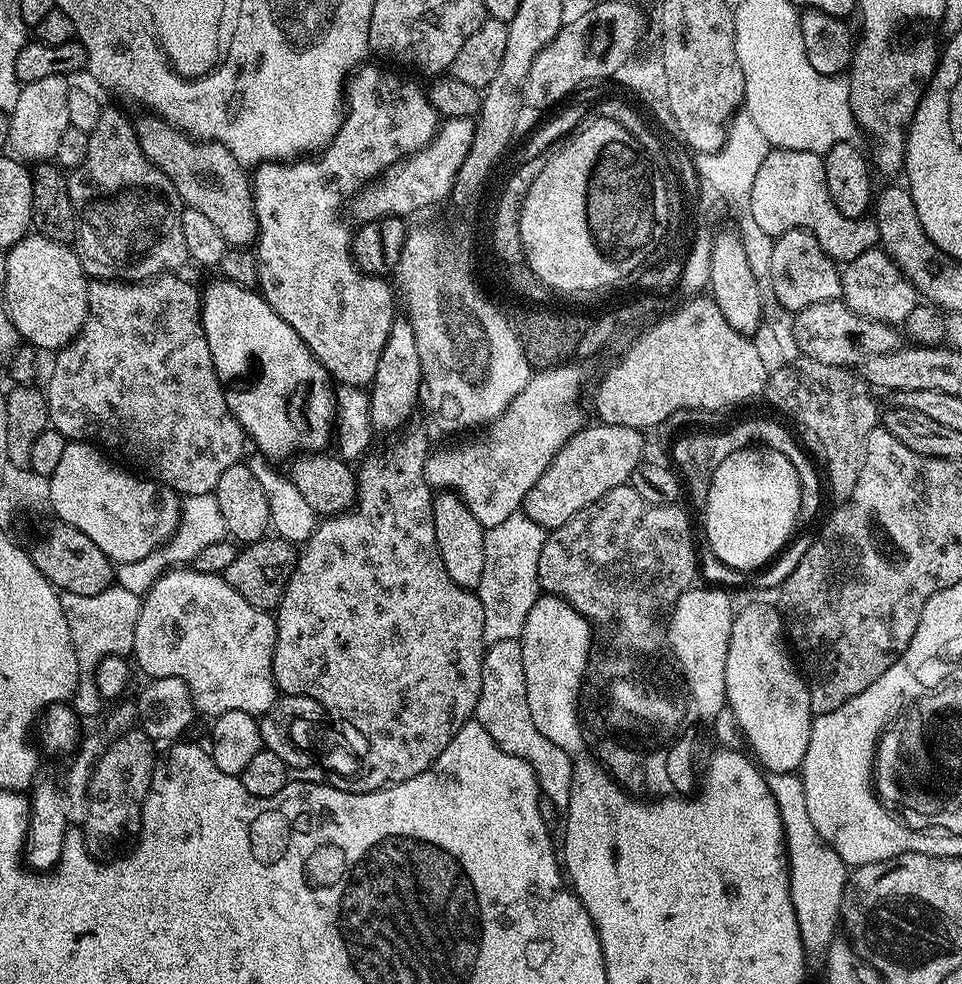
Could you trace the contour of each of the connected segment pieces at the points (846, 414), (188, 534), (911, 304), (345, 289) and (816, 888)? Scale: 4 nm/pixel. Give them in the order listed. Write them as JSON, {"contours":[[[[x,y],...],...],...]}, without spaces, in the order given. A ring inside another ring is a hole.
{"contours":[[[[797,355],[768,377],[766,399],[778,411],[797,420],[820,443],[824,451],[824,468],[828,471],[826,484],[832,487],[836,502],[850,498],[862,470],[866,438],[878,424],[878,412],[876,416],[876,404],[871,395],[868,385],[851,367],[839,368],[826,362],[814,362],[809,356]]],[[[215,495],[184,496],[180,506],[180,522],[176,525],[175,532],[146,558],[142,558],[138,562],[119,565],[114,572],[115,583],[132,591],[138,597],[143,597],[144,593],[148,591],[148,587],[159,578],[161,572],[187,565],[200,550],[205,549],[210,543],[225,539],[225,536],[224,519],[218,510]]],[[[877,246],[847,261],[840,273],[840,295],[850,310],[859,316],[893,326],[903,325],[907,315],[918,303],[916,287],[905,278],[902,270],[884,249]]],[[[365,63],[357,67],[346,80],[346,111],[340,121],[340,129],[336,131],[336,137],[327,148],[323,149],[315,158],[293,158],[287,162],[265,162],[255,169],[256,177],[250,180],[252,190],[252,207],[256,210],[256,227],[258,239],[254,244],[254,255],[257,264],[258,291],[264,297],[264,301],[281,316],[298,334],[298,338],[304,343],[305,348],[316,357],[316,361],[328,371],[333,381],[341,380],[348,386],[371,385],[374,374],[378,370],[378,358],[386,346],[389,336],[393,335],[392,328],[392,300],[394,304],[394,292],[384,278],[377,278],[372,274],[365,274],[356,267],[350,253],[350,228],[340,221],[340,207],[349,199],[350,194],[355,193],[365,182],[372,182],[387,170],[389,166],[398,163],[405,156],[411,156],[422,148],[427,147],[438,129],[438,115],[431,103],[425,89],[419,88],[412,80],[403,80],[384,68],[375,68],[374,65]]],[[[782,772],[769,775],[767,781],[782,818],[784,854],[788,857],[788,889],[804,951],[811,959],[813,956],[823,961],[828,948],[838,936],[850,868],[842,862],[832,845],[824,841],[822,834],[814,830],[814,822],[810,822],[810,813],[806,810],[803,779],[796,772]]]]}

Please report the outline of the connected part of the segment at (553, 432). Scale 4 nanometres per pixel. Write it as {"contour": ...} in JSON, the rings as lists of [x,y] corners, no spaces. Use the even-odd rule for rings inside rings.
{"contour":[[[575,363],[557,364],[555,368],[545,368],[537,371],[535,374],[529,375],[526,386],[516,395],[508,404],[508,408],[501,412],[496,419],[487,425],[484,437],[480,441],[472,440],[469,444],[460,444],[457,448],[444,448],[441,452],[436,452],[427,457],[424,462],[424,481],[433,489],[436,490],[451,490],[463,501],[463,504],[468,507],[470,514],[478,520],[483,528],[490,529],[498,526],[502,522],[506,522],[506,518],[510,518],[523,505],[524,495],[534,486],[534,482],[538,482],[538,478],[546,470],[546,466],[550,466],[550,462],[558,454],[558,450],[562,450],[562,446],[568,441],[574,433],[579,432],[582,427],[580,421],[580,412],[575,408],[576,399],[580,396],[580,372],[576,369]]]}

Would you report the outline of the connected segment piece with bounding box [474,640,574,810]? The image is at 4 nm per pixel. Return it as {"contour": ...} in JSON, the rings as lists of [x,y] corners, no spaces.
{"contour":[[[519,640],[494,642],[484,649],[484,661],[480,671],[482,686],[478,694],[474,719],[494,738],[494,742],[506,754],[522,758],[536,775],[545,801],[548,800],[560,810],[567,809],[570,790],[572,789],[573,757],[566,750],[554,746],[546,734],[534,726],[530,718],[530,706],[526,702],[526,674],[522,670],[522,646]]]}

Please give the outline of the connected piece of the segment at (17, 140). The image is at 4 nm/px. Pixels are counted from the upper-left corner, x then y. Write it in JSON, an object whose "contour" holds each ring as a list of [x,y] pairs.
{"contour":[[[51,76],[38,78],[38,82],[30,82],[21,87],[16,104],[10,109],[7,134],[7,143],[17,157],[33,162],[48,162],[55,157],[58,142],[69,128],[66,114],[66,98],[70,91],[68,82],[63,76]]]}

